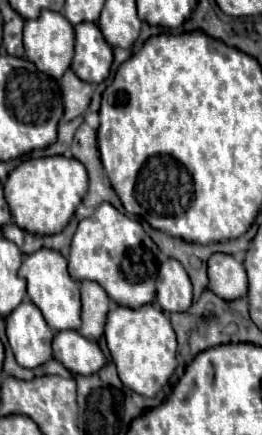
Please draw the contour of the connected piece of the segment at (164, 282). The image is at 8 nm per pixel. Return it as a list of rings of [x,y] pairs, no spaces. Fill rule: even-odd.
[[[165,259],[157,273],[157,303],[165,313],[187,311],[191,305],[189,277],[177,259]]]

